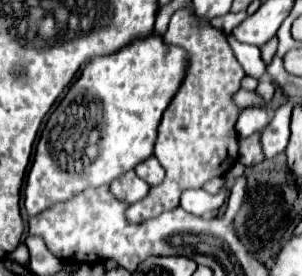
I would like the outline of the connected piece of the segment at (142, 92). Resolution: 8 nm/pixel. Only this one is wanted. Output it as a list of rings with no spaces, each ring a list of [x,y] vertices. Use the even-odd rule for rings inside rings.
[[[155,34],[137,46],[125,46],[117,54],[89,62],[41,132],[25,186],[27,214],[37,216],[87,188],[111,184],[147,160],[153,154],[161,114],[181,86],[185,62],[185,50],[165,46]],[[53,150],[59,150],[59,162]]]

